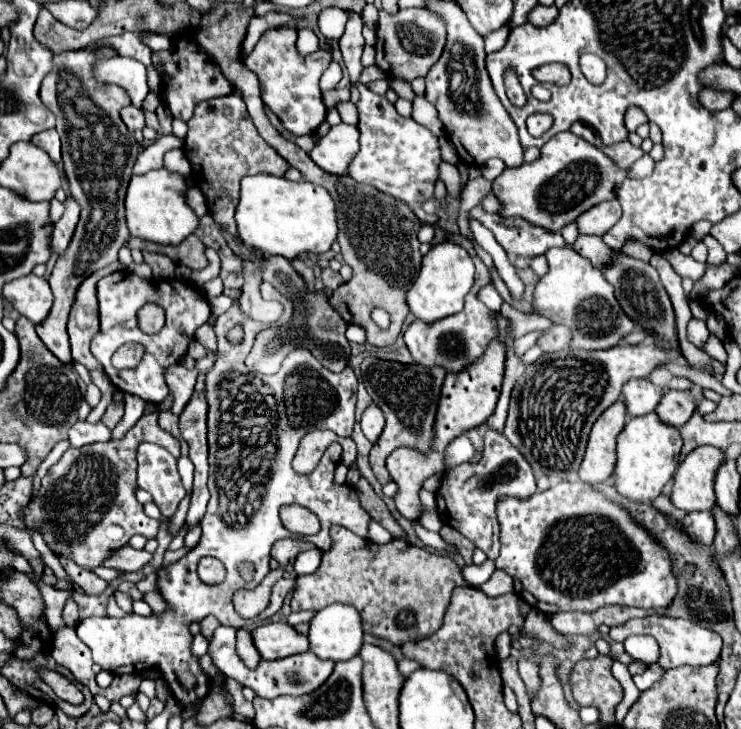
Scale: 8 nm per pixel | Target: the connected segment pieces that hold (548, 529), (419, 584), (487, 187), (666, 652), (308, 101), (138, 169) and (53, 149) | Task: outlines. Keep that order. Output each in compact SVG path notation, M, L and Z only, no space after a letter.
M561 482L545 492L535 492L527 500L501 500L497 504L497 516L501 524L501 554L495 566L515 580L515 592L519 596L541 612L595 612L607 604L649 610L665 608L675 596L675 578L671 576L671 562L665 548L659 548L619 504L599 496L591 484Z
M331 526L329 532L333 544L323 552L317 572L297 578L297 588L291 598L293 612L317 612L329 604L347 604L361 614L363 632L389 640L391 644L421 640L441 628L453 588L465 586L453 558L431 554L405 540L391 540L379 546L355 536L343 526Z
M483 177L470 179L465 190L460 196L459 230L465 238L473 240L469 224L467 224L467 214L470 209L479 205L481 200L492 190L492 182Z
M645 616L645 618L633 618L621 626L613 626L609 630L609 636L615 642L623 642L631 634L649 634L659 642L661 648L661 658L659 664L663 668L679 668L679 666L705 666L711 664L719 658L721 652L721 640L719 634L707 628L701 628L699 624L693 624L689 620L681 618L671 618L671 616Z
M275 28L271 32L265 32L261 40L257 42L251 56L247 56L245 66L259 76L261 84L261 98L265 106L277 114L283 128L289 130L295 136L313 134L323 122L325 122L325 104L319 90L319 78L323 70L331 62L331 54L327 50L319 50L311 56L299 56L295 50L297 30L295 28Z
M161 136L157 142L141 148L137 162L133 166L133 174L145 174L149 170L163 168L163 154L171 148L183 148L183 142L177 136Z
M55 128L43 130L43 132L35 134L35 136L31 138L31 144L39 146L41 150L45 150L51 160L61 162L61 144L59 144L59 134L57 134Z

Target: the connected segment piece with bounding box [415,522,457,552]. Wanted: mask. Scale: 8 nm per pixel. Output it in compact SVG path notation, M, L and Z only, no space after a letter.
M415 522L415 530L417 530L417 534L419 534L419 538L427 544L427 546L431 546L431 548L435 548L435 550L447 550L447 552L457 552L457 548L453 546L453 544L449 544L449 542L445 542L439 534L435 534L435 532L429 532L429 530L425 530L425 528L421 528L417 522Z

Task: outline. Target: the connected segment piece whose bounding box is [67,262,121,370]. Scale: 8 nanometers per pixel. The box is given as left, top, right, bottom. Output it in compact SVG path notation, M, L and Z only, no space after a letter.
M119 262L111 264L109 268L97 270L91 276L87 276L81 286L77 288L75 302L69 312L69 322L67 322L67 332L71 340L71 352L73 360L83 364L87 370L101 370L101 364L93 358L89 350L89 342L99 332L99 312L97 312L97 300L95 300L95 284L101 276L107 276L111 272L121 270Z

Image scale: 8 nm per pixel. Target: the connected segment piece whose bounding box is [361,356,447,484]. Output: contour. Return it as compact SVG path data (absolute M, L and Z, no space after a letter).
M367 356L361 364L361 376L363 384L373 398L373 402L383 410L385 414L385 428L379 440L373 444L371 454L369 454L369 464L375 472L375 478L381 484L391 482L389 472L385 470L385 460L387 456L399 448L399 446L411 446L421 452L427 452L431 440L433 440L433 420L437 412L437 402L439 402L439 390L443 384L447 370L441 366L425 368L419 364L401 364L401 362L391 362L391 360L381 360L375 356Z

